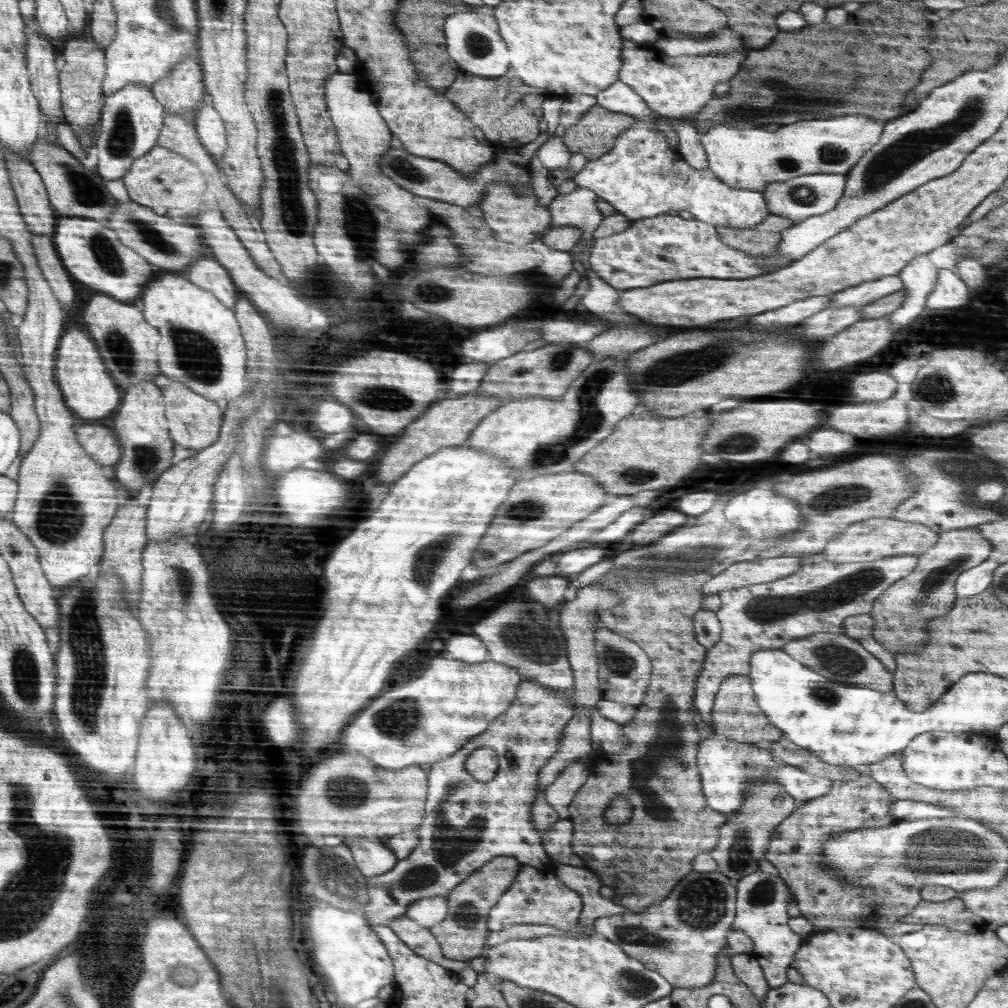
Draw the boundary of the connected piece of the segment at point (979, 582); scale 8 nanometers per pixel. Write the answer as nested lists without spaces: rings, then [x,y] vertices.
[[[987,558],[988,560],[961,572],[955,580],[954,590],[957,598],[968,598],[976,596],[992,584],[993,574],[999,568],[998,558]]]

